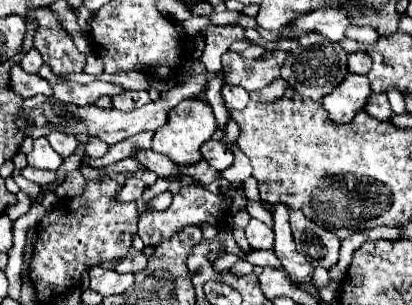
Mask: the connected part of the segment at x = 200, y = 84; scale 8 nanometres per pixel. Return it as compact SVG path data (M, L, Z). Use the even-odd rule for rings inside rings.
M198 73L198 75L192 75L190 79L170 87L166 93L160 95L158 101L150 101L146 103L144 107L138 107L136 111L128 111L128 113L122 113L122 111L116 111L116 109L100 109L96 105L86 105L86 107L80 107L80 105L66 105L62 101L56 101L52 97L44 97L44 95L34 95L30 99L26 99L20 107L20 115L16 115L16 127L20 127L24 131L24 135L32 137L32 139L38 139L40 135L44 135L42 131L46 131L48 127L52 129L58 129L62 133L72 133L72 135L80 135L80 133L86 133L86 135L94 135L94 137L100 137L102 141L106 141L108 145L112 143L118 143L122 139L128 139L140 131L156 131L164 125L168 113L184 99L194 99L198 97L206 87L208 87L208 81L214 79L216 73Z

